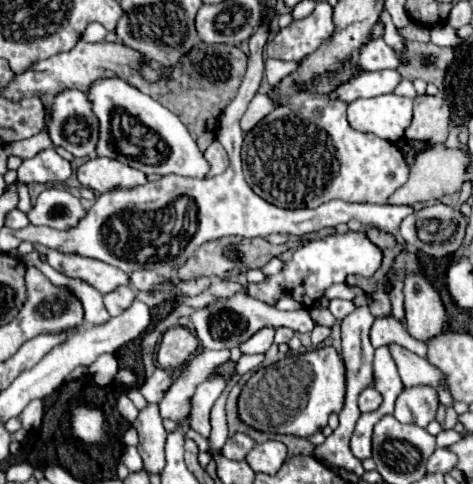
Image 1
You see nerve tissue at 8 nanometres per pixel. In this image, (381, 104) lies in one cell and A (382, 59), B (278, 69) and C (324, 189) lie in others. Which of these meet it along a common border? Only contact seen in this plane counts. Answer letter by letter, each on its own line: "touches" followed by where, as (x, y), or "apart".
A: apart
B: apart
C: touches (365, 131)

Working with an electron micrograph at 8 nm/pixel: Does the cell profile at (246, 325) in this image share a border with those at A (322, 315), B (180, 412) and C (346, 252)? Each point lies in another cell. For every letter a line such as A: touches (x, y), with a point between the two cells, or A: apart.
A: touches (312, 319)
B: touches (214, 349)
C: touches (259, 299)

